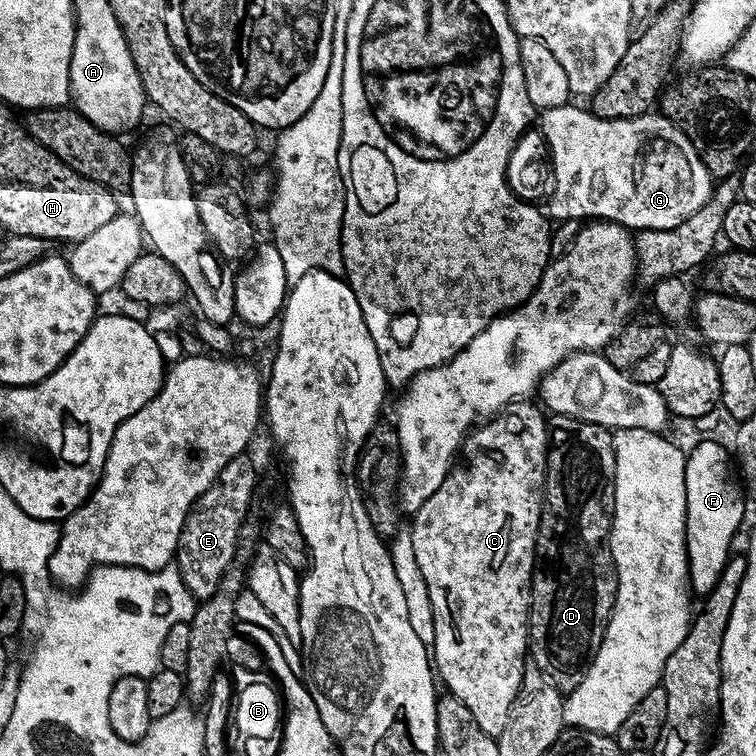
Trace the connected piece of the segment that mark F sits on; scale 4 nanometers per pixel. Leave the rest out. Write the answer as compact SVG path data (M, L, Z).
M700 440L692 449L687 449L684 457L688 583L691 591L700 598L710 595L714 590L733 551L732 539L744 520L746 496L734 475L733 465L732 468L728 465L728 456L730 460L729 449L727 452L718 441Z

